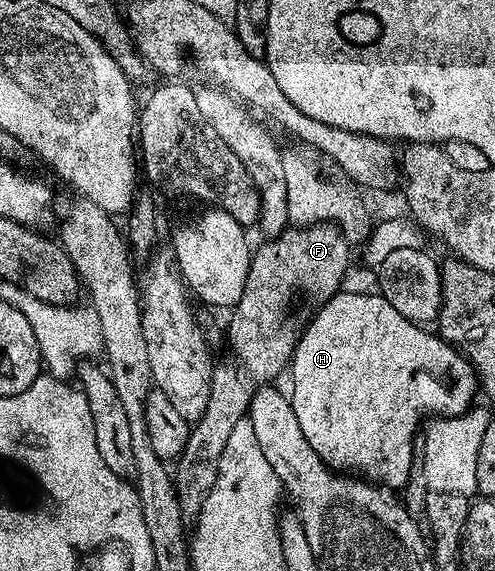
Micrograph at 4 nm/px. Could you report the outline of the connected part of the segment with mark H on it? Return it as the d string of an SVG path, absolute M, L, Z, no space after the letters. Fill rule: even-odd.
M338 290L336 295L324 300L317 311L317 316L306 325L305 331L300 332L297 346L293 349L291 371L293 367L293 391L291 390L291 402L295 409L295 421L299 421L299 429L303 431L303 437L315 453L319 453L321 462L338 473L352 473L362 480L368 481L378 488L401 489L407 481L410 472L412 457L413 436L418 434L426 417L444 417L447 415L462 415L464 411L474 406L473 394L478 394L479 380L476 371L470 365L468 359L457 350L451 343L446 343L440 334L433 335L424 326L412 323L407 317L403 317L388 303L380 293L364 295L361 291Z

